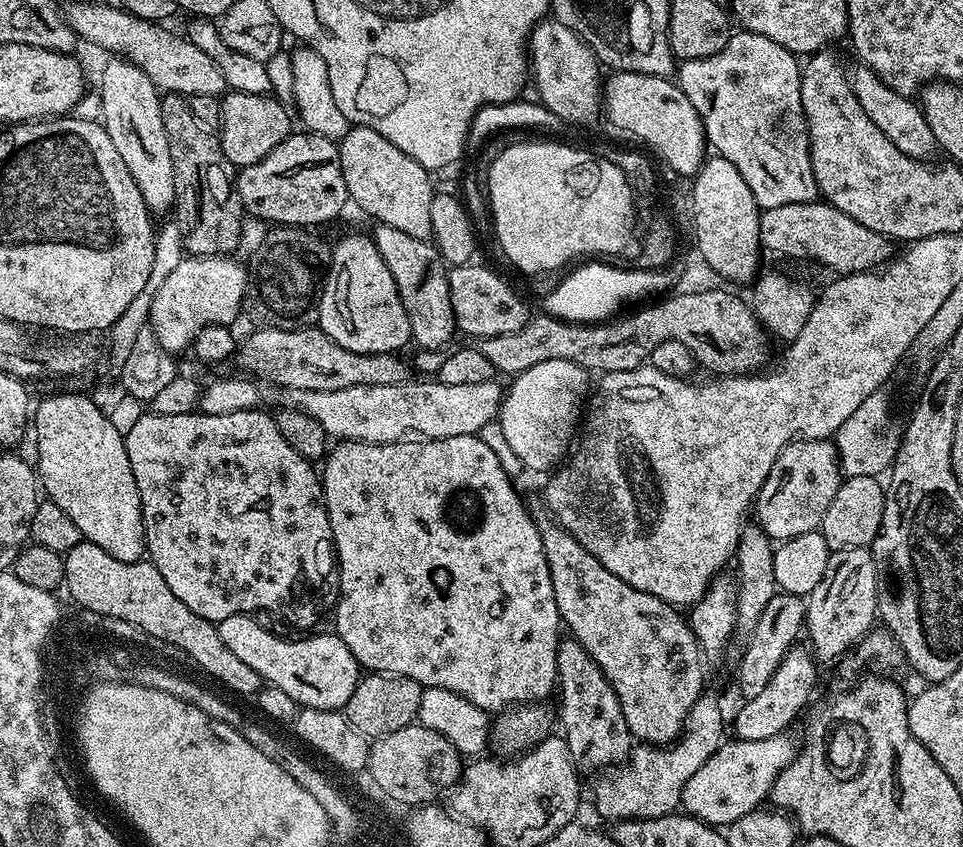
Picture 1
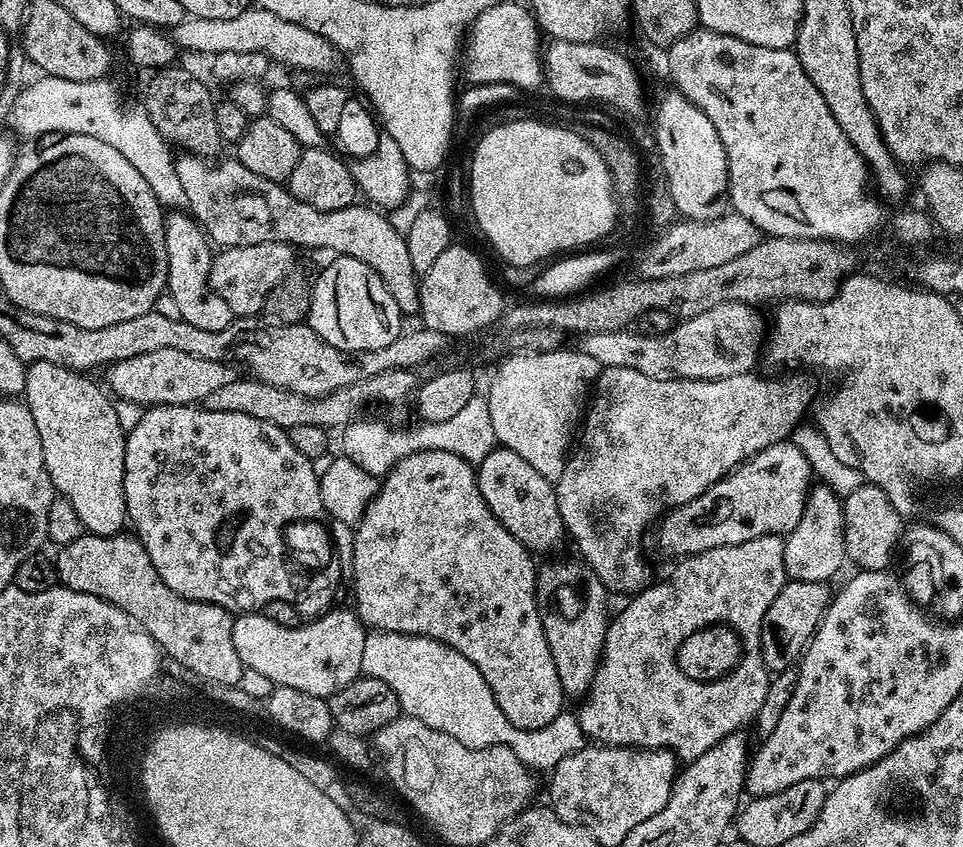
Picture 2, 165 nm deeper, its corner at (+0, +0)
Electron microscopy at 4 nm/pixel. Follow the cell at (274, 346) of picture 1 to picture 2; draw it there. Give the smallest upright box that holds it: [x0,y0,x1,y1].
[106,350,238,406]

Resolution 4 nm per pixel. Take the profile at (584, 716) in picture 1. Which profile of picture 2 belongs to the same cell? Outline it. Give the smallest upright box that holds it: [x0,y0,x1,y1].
[536,558,610,698]

